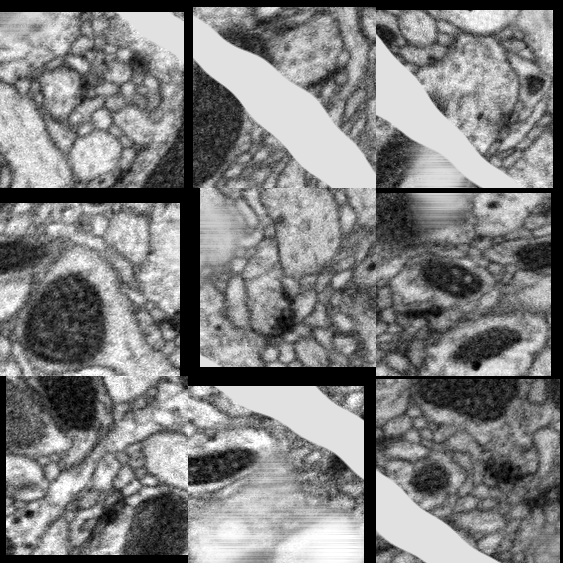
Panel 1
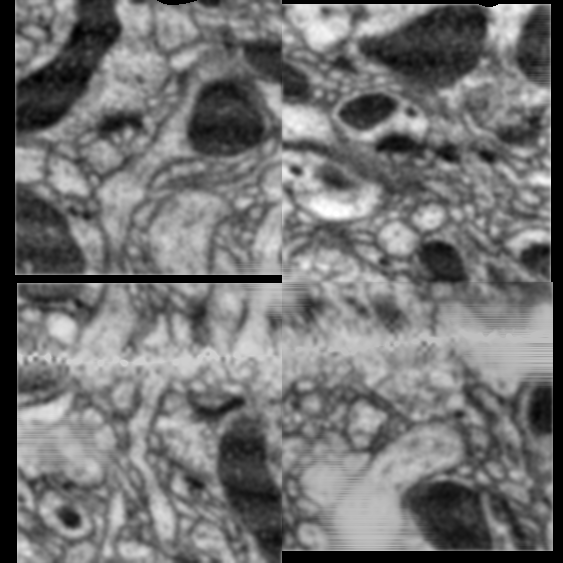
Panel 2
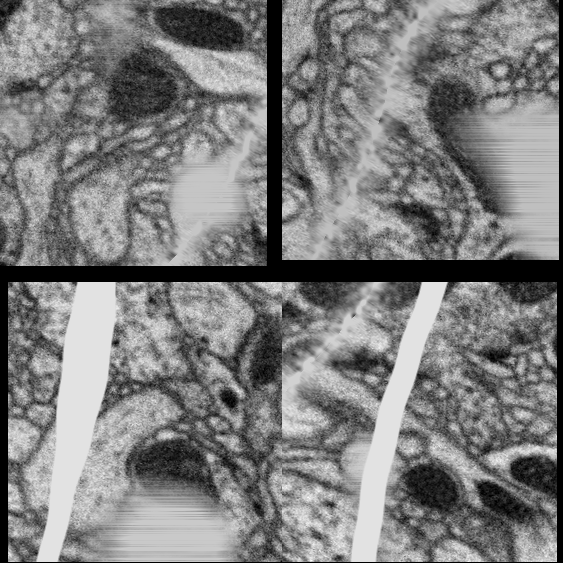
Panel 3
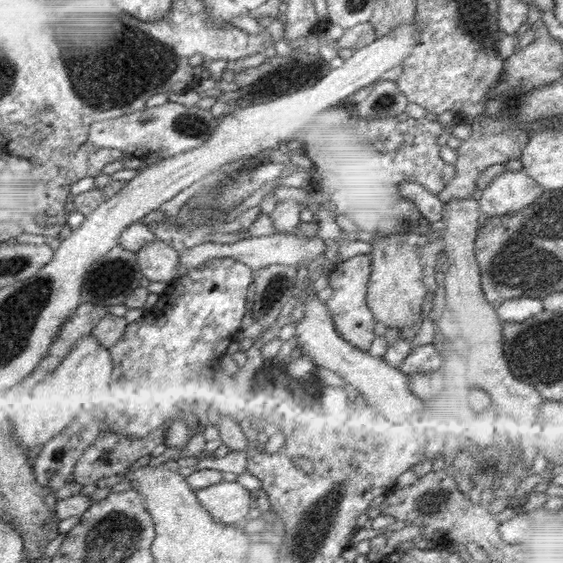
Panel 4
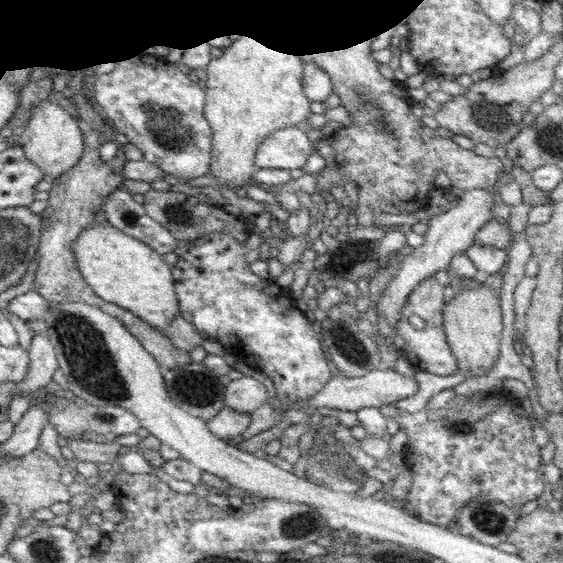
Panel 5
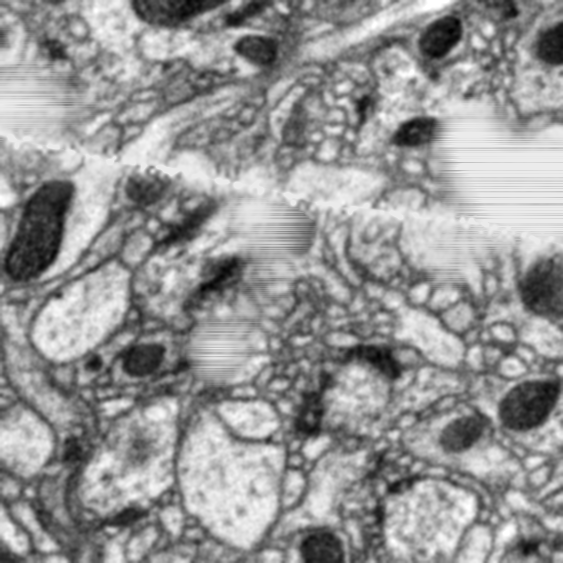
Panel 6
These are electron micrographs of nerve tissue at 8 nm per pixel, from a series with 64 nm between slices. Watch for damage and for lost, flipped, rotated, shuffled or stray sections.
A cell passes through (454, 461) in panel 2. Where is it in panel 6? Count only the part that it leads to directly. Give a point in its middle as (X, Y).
(234, 487)

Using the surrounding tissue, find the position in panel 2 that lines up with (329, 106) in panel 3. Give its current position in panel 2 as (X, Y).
(140, 433)

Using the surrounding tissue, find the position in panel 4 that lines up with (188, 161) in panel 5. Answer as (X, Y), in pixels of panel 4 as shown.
(125, 505)

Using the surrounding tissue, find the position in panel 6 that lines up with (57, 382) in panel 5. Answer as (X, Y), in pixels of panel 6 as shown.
(9, 205)

